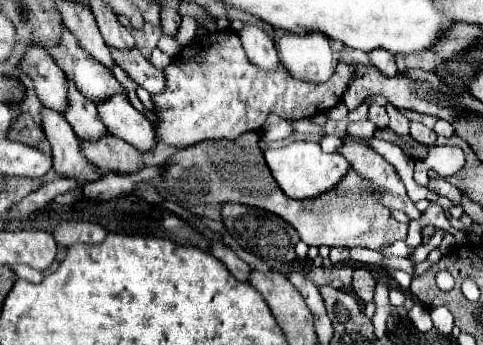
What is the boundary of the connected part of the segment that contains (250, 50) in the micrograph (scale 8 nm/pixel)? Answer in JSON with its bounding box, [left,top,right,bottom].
[237,23,279,71]

